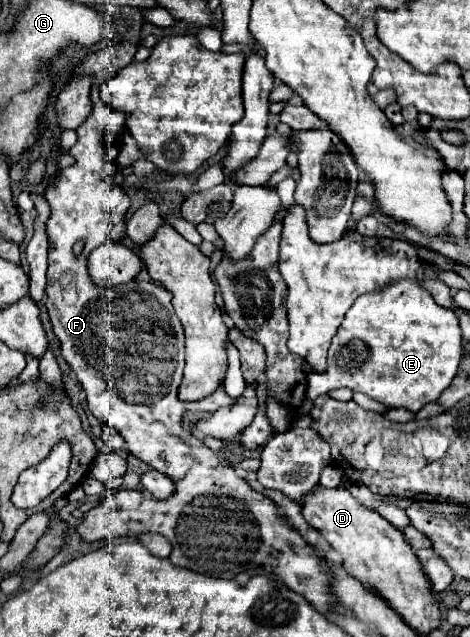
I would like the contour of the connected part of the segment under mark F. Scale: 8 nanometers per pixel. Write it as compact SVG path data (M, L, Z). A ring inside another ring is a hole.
M130 20L130 32L122 44L116 48L110 48L106 52L88 54L80 66L74 70L74 74L92 74L92 92L90 98L94 102L94 108L86 122L78 126L78 142L68 150L70 156L76 158L76 164L72 168L64 168L62 176L46 188L46 200L52 208L50 220L46 222L48 230L48 284L46 284L46 308L50 314L50 322L54 326L54 334L62 344L62 356L70 364L70 368L76 372L82 388L88 396L88 410L102 422L110 424L118 430L118 434L126 442L126 450L140 458L152 468L170 476L174 482L175 493L168 500L156 500L148 498L142 492L116 492L110 500L102 500L96 508L92 508L84 522L78 526L78 534L86 542L110 538L110 536L136 536L140 532L158 532L166 536L172 544L170 560L176 566L214 576L214 578L234 578L238 572L254 572L256 574L274 574L280 578L286 586L290 586L294 592L308 598L308 602L324 616L336 610L336 598L330 594L332 576L326 564L326 558L310 544L306 542L298 530L288 522L288 518L276 508L276 504L264 496L262 492L256 492L244 478L240 478L234 468L230 470L230 462L222 460L212 452L204 442L200 442L196 436L188 436L188 430L182 428L182 416L188 410L198 412L214 412L222 406L234 404L232 398L226 396L224 386L220 386L212 396L204 398L202 402L180 402L176 398L178 386L182 382L182 370L184 370L184 332L178 316L174 314L174 308L170 304L172 294L164 290L162 286L156 286L154 282L130 282L114 288L98 288L92 284L92 280L86 276L86 258L92 248L104 244L104 242L118 242L126 237L126 210L130 208L130 198L124 194L122 186L118 186L112 180L114 168L116 168L116 156L118 148L114 144L114 138L108 136L112 132L110 128L116 128L116 116L118 112L110 110L102 98L100 98L100 82L110 80L120 68L128 66L136 54L136 42L140 34L142 20ZM76 240L84 240L84 250L80 256L72 252L72 246Z

